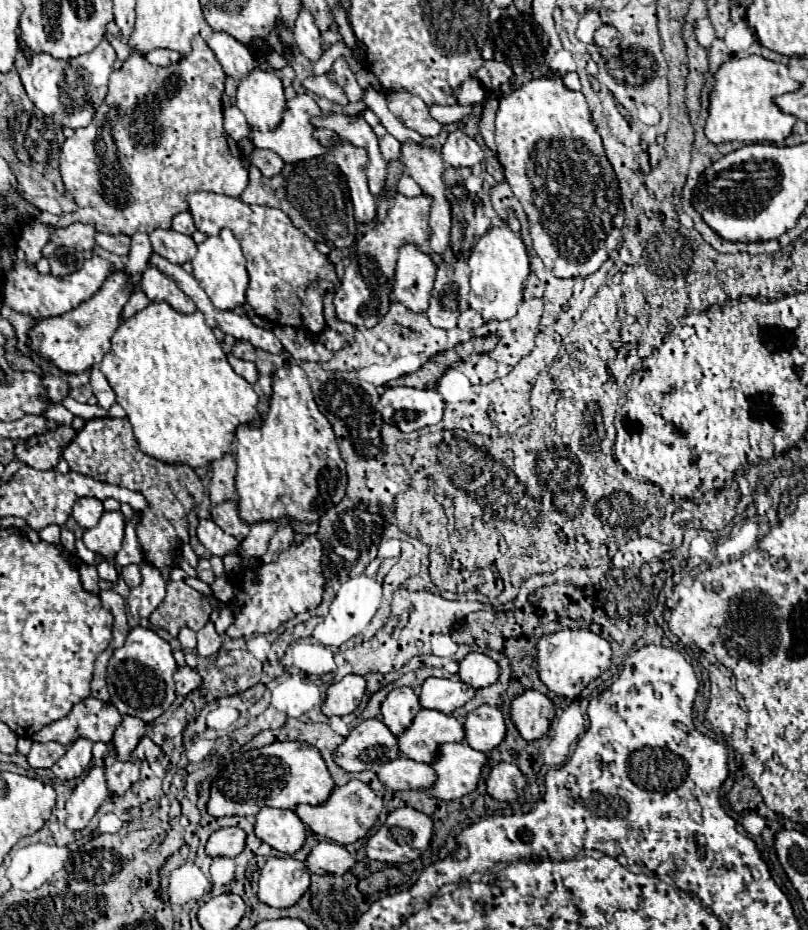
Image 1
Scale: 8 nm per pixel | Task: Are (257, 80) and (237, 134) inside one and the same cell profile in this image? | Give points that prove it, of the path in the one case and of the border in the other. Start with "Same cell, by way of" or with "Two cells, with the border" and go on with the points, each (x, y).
Two cells, with the border (234, 105), (237, 105), (237, 108), (245, 114), (245, 118), (251, 128)

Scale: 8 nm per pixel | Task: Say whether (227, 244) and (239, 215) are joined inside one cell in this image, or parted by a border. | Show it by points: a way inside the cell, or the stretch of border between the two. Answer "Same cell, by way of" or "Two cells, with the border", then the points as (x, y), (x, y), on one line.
Two cells, with the border (207, 236), (217, 235), (223, 228), (228, 228), (241, 241), (249, 277), (248, 288), (245, 292), (245, 302)

